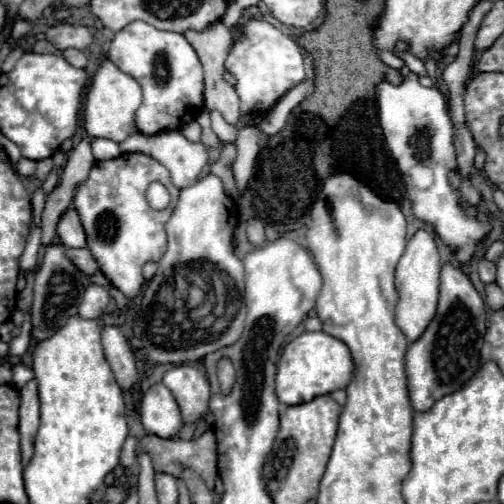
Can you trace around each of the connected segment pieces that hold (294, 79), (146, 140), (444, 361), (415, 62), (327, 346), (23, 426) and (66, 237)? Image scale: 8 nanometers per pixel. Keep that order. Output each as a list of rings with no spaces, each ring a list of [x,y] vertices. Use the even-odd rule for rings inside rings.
[[[252,19],[240,27],[242,35],[234,41],[234,47],[226,59],[226,69],[238,79],[236,93],[244,113],[268,111],[288,89],[304,79],[302,53],[296,41],[266,21]]]
[[[162,131],[162,133],[152,135],[152,137],[136,133],[136,135],[130,135],[126,141],[120,143],[120,151],[122,153],[144,153],[144,155],[152,155],[152,159],[156,159],[156,161],[164,163],[164,167],[168,167],[172,183],[178,189],[184,189],[184,187],[190,187],[192,183],[196,183],[198,177],[200,177],[200,173],[210,163],[208,149],[202,143],[188,141],[180,131]]]
[[[446,263],[440,273],[438,311],[424,335],[406,351],[404,367],[408,379],[408,397],[414,411],[428,411],[436,399],[452,395],[452,391],[460,391],[460,387],[472,379],[476,367],[480,367],[484,333],[486,309],[482,297],[460,269],[456,269],[452,263]]]
[[[398,43],[398,49],[396,49],[396,55],[404,59],[406,67],[408,67],[408,69],[410,69],[412,73],[416,73],[416,75],[426,75],[426,67],[424,67],[424,63],[422,63],[422,61],[420,61],[418,57],[414,57],[414,55],[406,53],[406,51],[404,51],[404,45],[402,45],[402,43]]]
[[[324,331],[302,333],[294,341],[290,341],[282,351],[276,373],[276,395],[284,405],[308,403],[314,397],[328,395],[336,389],[344,389],[350,383],[352,369],[352,355],[342,341]]]
[[[28,381],[24,389],[20,391],[22,403],[20,403],[20,449],[22,449],[22,463],[24,467],[30,463],[32,453],[34,453],[34,437],[38,431],[40,423],[40,413],[38,413],[38,391],[36,391],[36,381]]]
[[[68,209],[60,219],[60,241],[66,247],[86,247],[86,233],[78,219],[78,213],[74,209]]]

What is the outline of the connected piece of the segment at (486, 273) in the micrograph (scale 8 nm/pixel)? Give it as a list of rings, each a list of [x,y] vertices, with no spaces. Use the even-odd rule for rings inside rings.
[[[482,257],[478,261],[478,271],[480,271],[482,283],[492,283],[494,281],[494,275],[496,275],[496,263],[492,263],[486,257]]]

